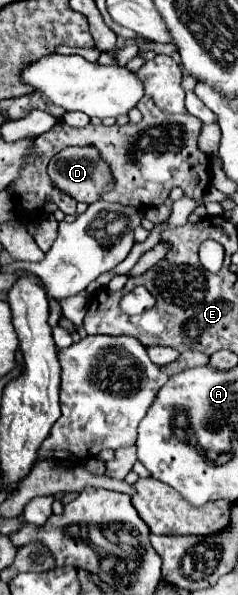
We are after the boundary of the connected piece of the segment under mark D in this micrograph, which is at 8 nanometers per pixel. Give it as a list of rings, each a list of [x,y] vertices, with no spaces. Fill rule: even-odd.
[[[66,147],[60,153],[56,153],[48,163],[48,175],[52,179],[52,185],[60,189],[62,193],[70,195],[76,201],[94,203],[100,199],[104,191],[108,191],[114,181],[110,179],[110,171],[106,169],[106,163],[100,159],[98,151],[94,147]]]

